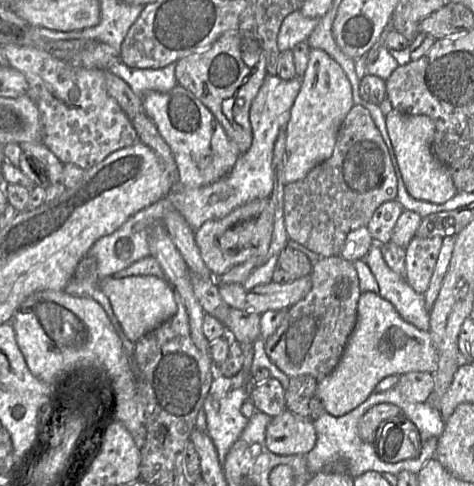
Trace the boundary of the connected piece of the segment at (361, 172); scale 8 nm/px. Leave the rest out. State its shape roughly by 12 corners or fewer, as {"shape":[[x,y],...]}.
{"shape":[[354,104],[332,156],[284,187],[288,239],[339,256],[396,200],[387,146]]}

